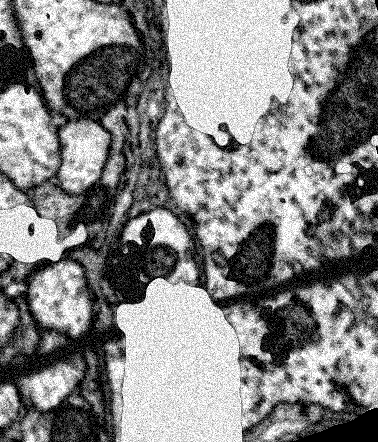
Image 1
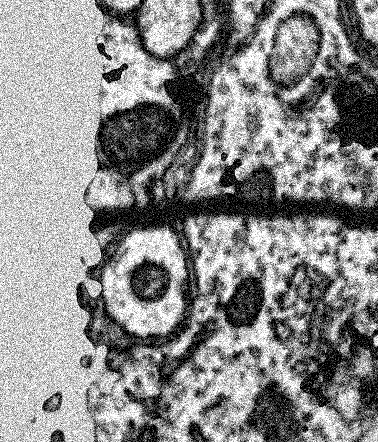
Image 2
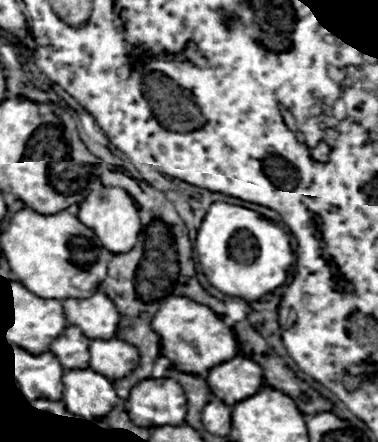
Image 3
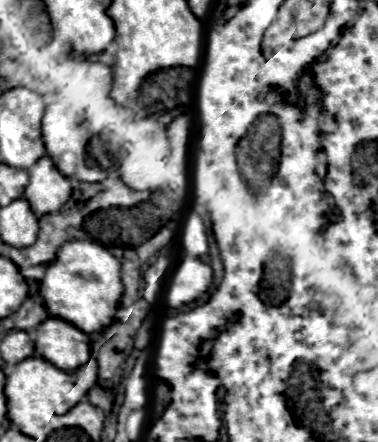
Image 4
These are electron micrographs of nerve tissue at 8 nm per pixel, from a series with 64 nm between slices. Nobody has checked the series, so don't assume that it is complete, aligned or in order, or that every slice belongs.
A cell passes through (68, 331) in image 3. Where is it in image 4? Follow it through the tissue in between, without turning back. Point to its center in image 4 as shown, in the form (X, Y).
(8, 184)

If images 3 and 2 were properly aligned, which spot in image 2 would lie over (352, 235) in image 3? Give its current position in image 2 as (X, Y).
(215, 374)

